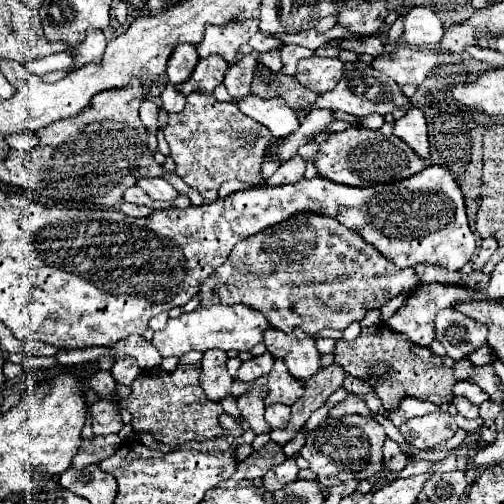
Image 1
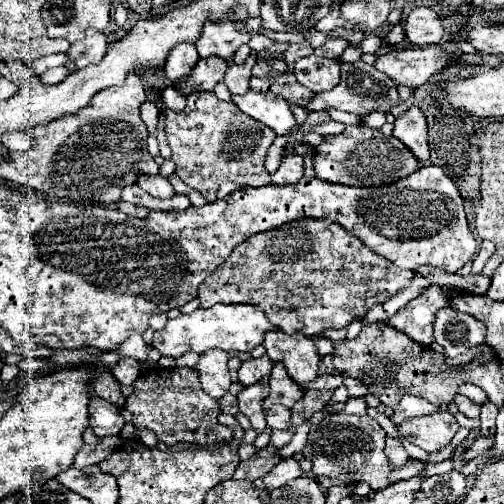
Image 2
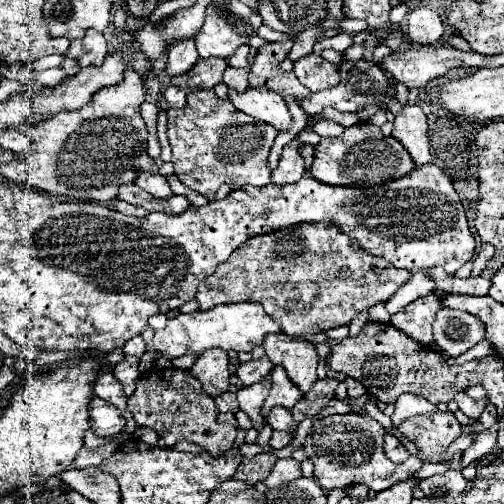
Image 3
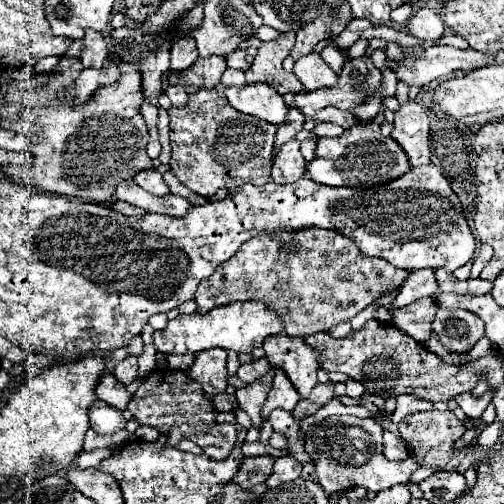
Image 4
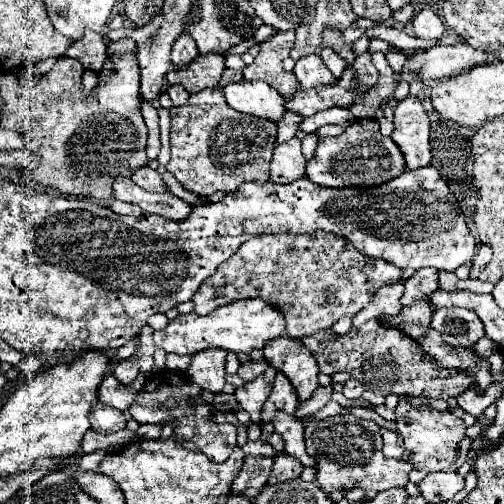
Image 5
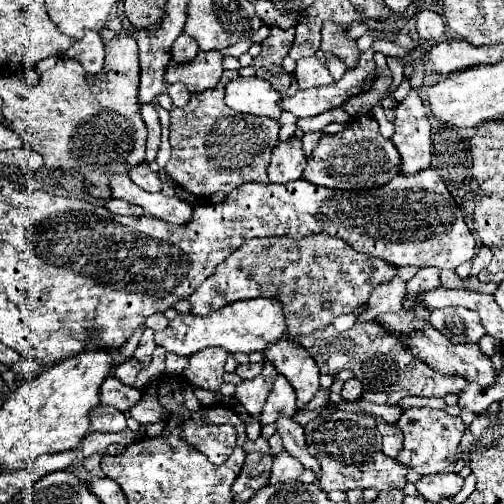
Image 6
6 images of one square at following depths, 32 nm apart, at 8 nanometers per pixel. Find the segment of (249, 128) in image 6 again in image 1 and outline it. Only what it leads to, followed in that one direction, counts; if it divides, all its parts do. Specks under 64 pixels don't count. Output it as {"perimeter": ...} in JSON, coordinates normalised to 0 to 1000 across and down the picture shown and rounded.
{"perimeter":[[[381,183],[361,222],[333,226],[325,270],[349,321],[345,341],[373,369],[389,373],[413,405],[433,393],[433,373],[448,357],[476,357],[496,369],[528,365],[516,337],[544,270],[516,242],[484,230],[464,202],[433,202],[425,187]]]}

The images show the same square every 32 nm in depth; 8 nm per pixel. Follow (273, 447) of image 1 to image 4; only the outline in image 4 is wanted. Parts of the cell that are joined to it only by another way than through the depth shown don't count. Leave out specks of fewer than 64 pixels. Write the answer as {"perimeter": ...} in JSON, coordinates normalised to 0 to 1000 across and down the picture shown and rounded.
{"perimeter":[[[540,905],[484,909],[472,940],[464,944],[464,956],[484,972],[512,964],[512,960],[524,960],[540,937],[540,921],[544,921]]]}

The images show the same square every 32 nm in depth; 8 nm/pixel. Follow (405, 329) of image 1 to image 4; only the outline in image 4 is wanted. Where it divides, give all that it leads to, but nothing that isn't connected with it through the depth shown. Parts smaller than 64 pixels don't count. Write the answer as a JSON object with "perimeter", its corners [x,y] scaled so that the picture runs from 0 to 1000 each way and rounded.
{"perimeter":[[[845,587],[845,591],[833,591],[833,595],[794,611],[778,627],[778,635],[790,655],[798,655],[802,663],[810,663],[813,671],[821,671],[829,679],[841,679],[857,659],[853,643],[857,643],[861,619],[865,619],[865,603],[857,603],[857,591]]]}

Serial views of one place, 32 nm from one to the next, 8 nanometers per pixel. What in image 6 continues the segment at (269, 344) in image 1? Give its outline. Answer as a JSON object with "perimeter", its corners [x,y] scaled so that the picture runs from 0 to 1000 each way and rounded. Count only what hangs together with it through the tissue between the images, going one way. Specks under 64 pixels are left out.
{"perimeter":[[[552,675],[524,694],[524,706],[540,714],[552,742],[560,742],[587,774],[587,806],[599,813],[635,774],[631,766],[631,726],[603,698],[603,690],[587,683],[571,683],[571,675]]]}

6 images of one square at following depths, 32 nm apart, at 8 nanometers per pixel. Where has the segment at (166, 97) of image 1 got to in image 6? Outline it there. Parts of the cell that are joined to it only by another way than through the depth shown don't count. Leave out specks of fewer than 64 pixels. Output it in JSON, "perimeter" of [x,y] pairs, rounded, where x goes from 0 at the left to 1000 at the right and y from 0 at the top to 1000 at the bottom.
{"perimeter":[[[341,167],[341,171],[333,171],[333,187],[337,187],[345,210],[357,210],[357,214],[369,210],[373,198],[377,198],[377,183],[373,183],[373,175],[365,167]]]}

